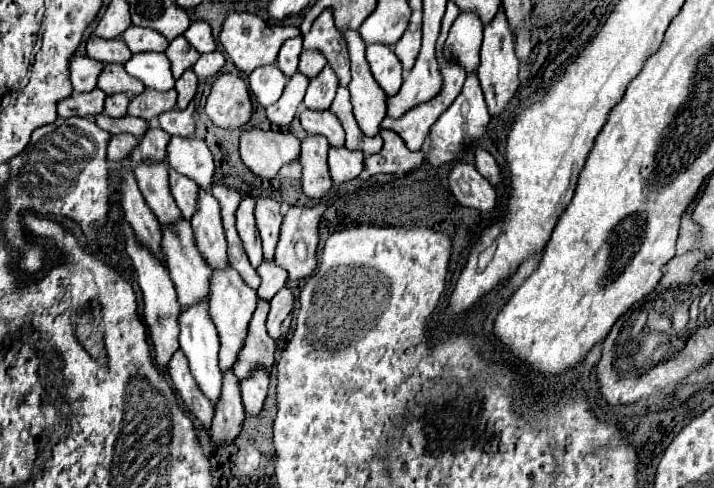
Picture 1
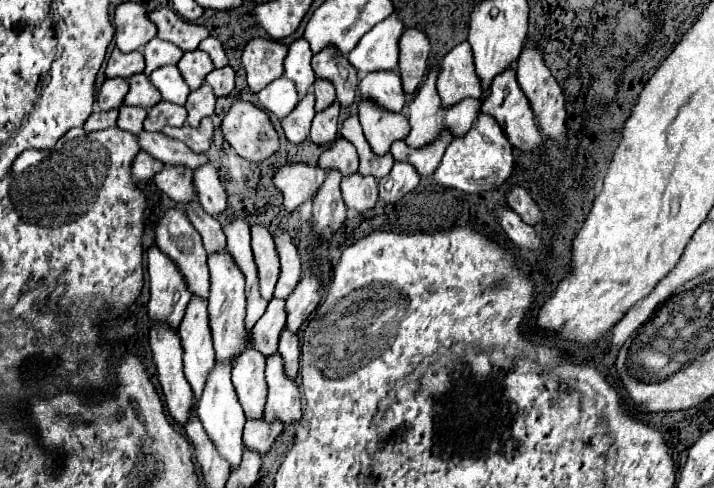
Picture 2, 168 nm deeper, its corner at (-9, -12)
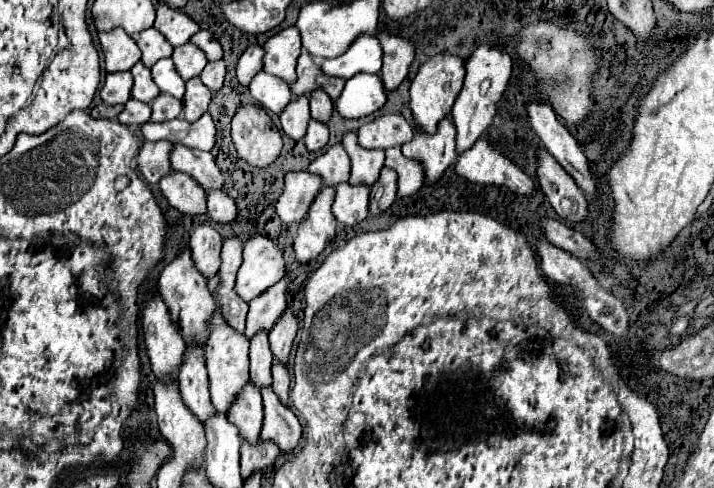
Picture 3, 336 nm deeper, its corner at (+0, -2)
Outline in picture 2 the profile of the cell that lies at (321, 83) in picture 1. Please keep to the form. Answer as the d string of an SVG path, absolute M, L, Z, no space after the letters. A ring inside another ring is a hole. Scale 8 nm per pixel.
M334 102L332 108L326 108L324 112L318 112L312 120L312 130L310 130L310 140L318 146L332 144L336 140L338 132L338 114L340 114L340 104Z

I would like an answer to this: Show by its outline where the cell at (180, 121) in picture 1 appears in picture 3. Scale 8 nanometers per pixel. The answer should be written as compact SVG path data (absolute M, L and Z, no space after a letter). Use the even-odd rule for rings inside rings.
M207 112L197 122L187 122L183 118L175 118L161 124L145 122L141 126L141 132L145 140L151 142L169 140L197 150L211 150L215 144L215 124Z

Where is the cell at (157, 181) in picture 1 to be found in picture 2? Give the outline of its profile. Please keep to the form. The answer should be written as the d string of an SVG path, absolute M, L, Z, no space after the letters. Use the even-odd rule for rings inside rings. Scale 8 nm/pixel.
M168 210L166 216L158 222L158 228L156 228L156 244L180 268L188 290L194 296L208 298L208 292L210 292L210 274L208 274L208 264L206 264L208 254L206 254L206 250L202 246L200 234L188 222L188 218L186 218L186 214L182 210Z

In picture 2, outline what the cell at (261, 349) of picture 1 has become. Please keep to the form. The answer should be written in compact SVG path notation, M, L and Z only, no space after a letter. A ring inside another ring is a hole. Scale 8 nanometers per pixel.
M280 354L266 358L266 384L268 384L268 402L264 418L268 422L280 420L284 426L298 422L302 418L300 392L296 382L286 378Z

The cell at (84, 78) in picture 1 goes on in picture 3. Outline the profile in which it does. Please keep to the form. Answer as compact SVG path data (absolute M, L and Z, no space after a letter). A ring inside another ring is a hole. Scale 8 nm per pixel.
M113 72L107 74L99 96L105 104L125 104L131 98L131 74L129 72Z

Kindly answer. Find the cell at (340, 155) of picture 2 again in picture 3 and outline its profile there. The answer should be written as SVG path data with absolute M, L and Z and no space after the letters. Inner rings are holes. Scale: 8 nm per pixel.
M333 144L325 154L317 156L309 164L309 172L319 174L323 178L323 182L331 184L331 186L335 186L339 182L347 182L349 170L351 170L349 156L341 144Z

